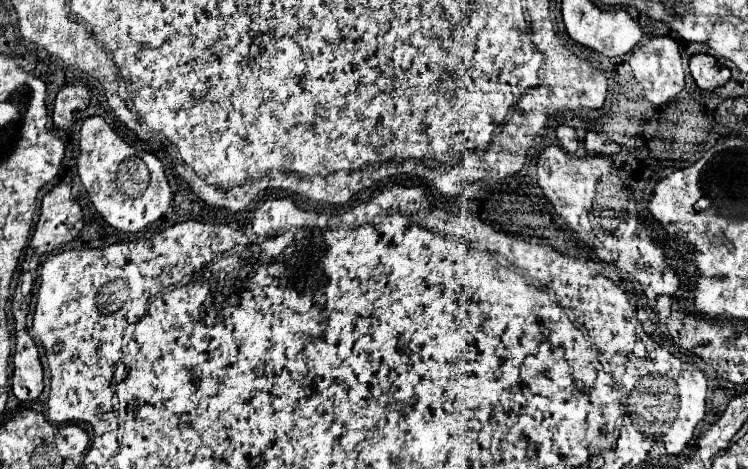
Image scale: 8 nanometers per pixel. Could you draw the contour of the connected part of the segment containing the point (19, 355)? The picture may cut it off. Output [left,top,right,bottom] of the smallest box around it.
[12,330,42,400]

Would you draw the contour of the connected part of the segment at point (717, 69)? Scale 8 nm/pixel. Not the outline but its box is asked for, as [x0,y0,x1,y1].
[690,54,730,90]

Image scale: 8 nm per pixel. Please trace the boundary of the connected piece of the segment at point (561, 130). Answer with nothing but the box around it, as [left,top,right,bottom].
[556,124,578,153]

